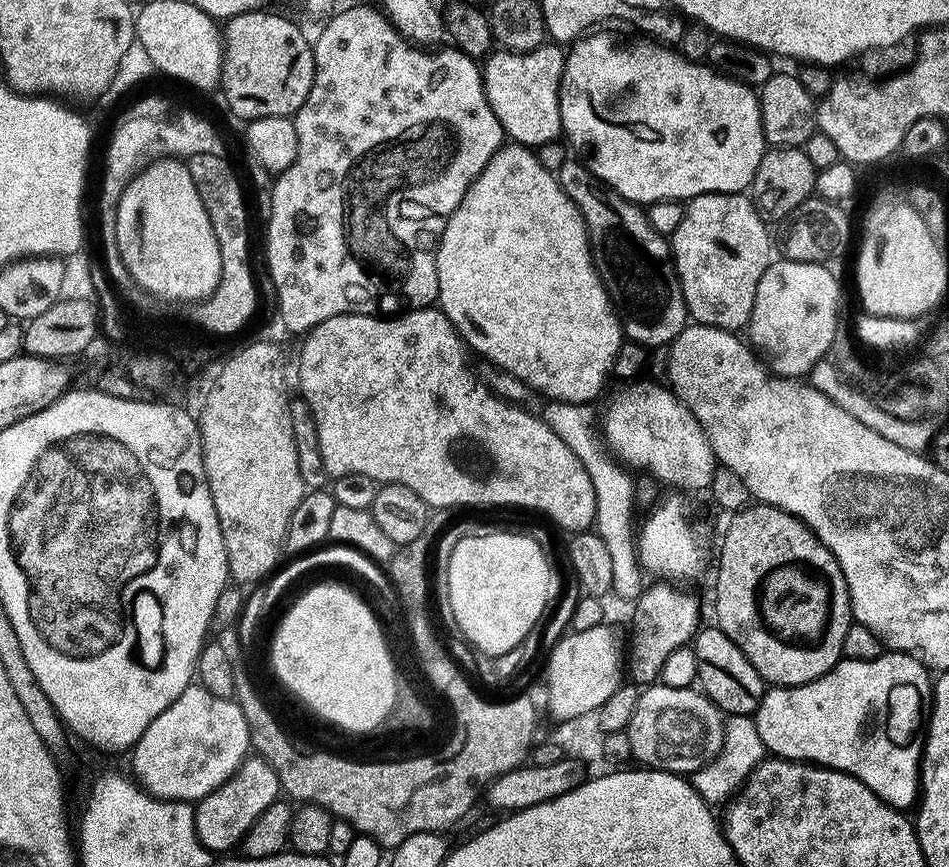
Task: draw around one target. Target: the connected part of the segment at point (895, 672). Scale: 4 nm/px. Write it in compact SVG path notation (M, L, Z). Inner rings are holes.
M889 651L874 662L845 658L830 674L806 686L773 687L754 715L758 733L769 753L774 748L896 748L879 732L882 712L874 712L890 700L890 688L898 692L898 684L905 684L924 692L928 676L929 669L904 652Z

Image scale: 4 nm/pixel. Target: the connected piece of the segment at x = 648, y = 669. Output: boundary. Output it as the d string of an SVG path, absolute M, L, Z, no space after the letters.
M664 582L657 583L657 588L649 587L647 590L645 590L639 600L634 604L634 609L636 609L636 613L632 616L632 648L630 644L630 651L627 653L626 656L626 668L627 671L630 673L630 676L633 676L631 678L637 685L640 686L652 686L657 683L661 679L661 676L663 674L663 667L667 662L667 659L670 658L672 654L674 654L676 651L678 651L680 648L687 648L689 645L695 641L695 638L698 633L698 629L701 627L702 622L700 622L700 604L698 601L695 600L694 597L691 596L688 592L671 592L669 585Z

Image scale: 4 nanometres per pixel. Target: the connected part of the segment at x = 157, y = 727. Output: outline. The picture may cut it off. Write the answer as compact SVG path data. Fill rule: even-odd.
M193 686L187 688L154 722L137 742L132 760L135 779L140 788L158 800L174 800L177 802L199 802L210 794L214 794L243 766L249 759L252 748L250 726L246 722L246 714L235 699L227 700L210 694L210 690Z

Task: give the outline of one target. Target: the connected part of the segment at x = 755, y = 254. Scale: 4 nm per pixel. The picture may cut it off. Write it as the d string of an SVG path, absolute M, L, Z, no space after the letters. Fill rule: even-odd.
M747 195L700 196L687 205L681 225L670 237L670 247L674 267L684 291L684 301L688 304L689 317L697 325L733 334L743 333L743 328L745 331L751 325L758 286L766 270L774 263L772 236L768 232L771 232L769 225L765 224Z

